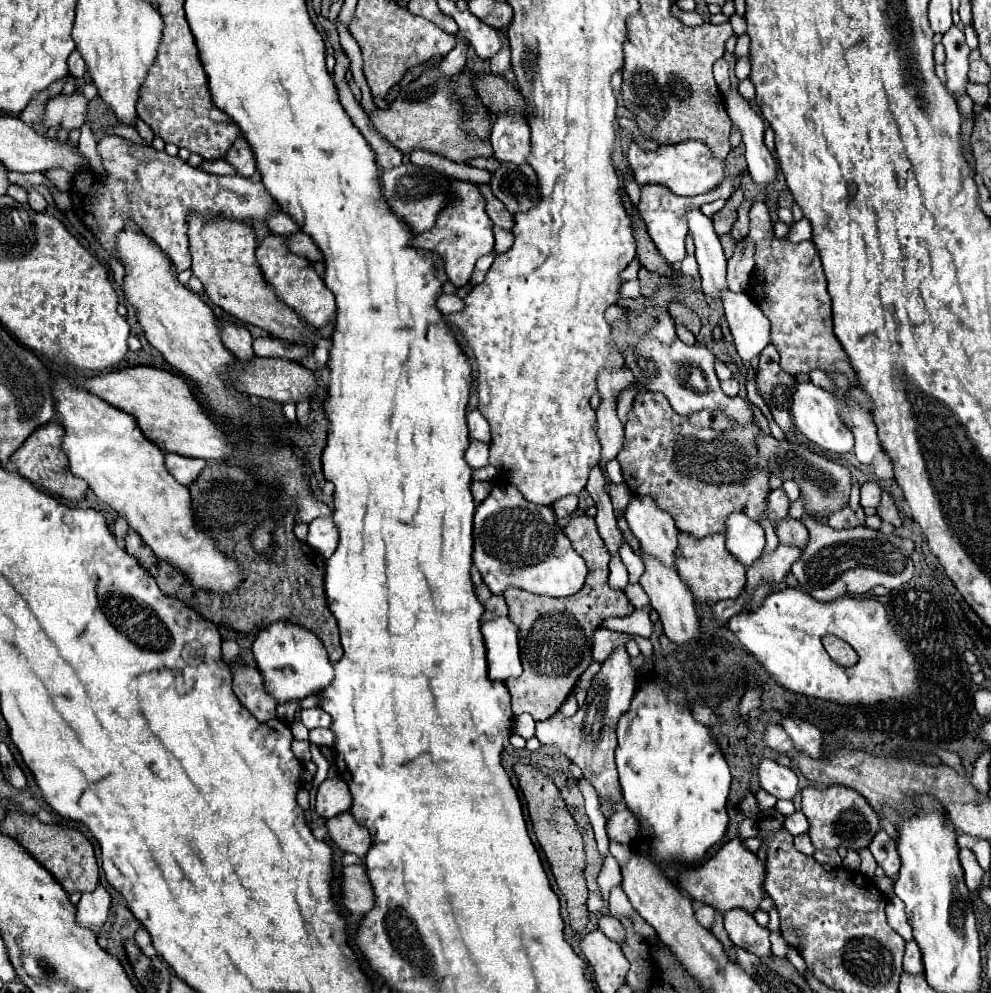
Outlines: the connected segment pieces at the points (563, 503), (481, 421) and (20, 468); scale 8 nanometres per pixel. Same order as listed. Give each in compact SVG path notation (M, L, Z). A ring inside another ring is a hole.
M565 496L559 502L553 502L553 512L557 518L565 518L571 516L577 510L577 496Z
M473 410L467 414L467 424L469 424L469 438L489 444L491 442L491 430L487 420L479 414L479 410Z
M49 422L41 428L37 428L29 438L27 442L23 442L23 446L11 456L11 462L15 466L15 470L27 478L33 486L37 488L43 488L43 490L49 490L51 494L57 494L65 500L71 500L71 502L77 502L81 498L85 498L85 492L87 492L87 484L81 480L81 478L75 478L69 470L69 462L67 462L67 456L61 448L61 442L63 442L63 426L61 424L55 424L55 422Z

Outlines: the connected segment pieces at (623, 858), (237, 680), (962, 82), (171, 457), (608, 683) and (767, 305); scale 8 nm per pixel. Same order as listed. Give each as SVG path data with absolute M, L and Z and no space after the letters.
M611 842L611 846L609 846L609 850L611 850L611 854L613 854L613 858L623 866L627 860L629 860L629 856L631 856L631 850L629 850L629 846L621 846L621 844L617 844L617 842Z
M247 664L237 666L233 670L233 692L259 722L267 722L277 716L277 702L267 694L263 676L257 668Z
M951 26L943 34L943 46L945 46L945 52L947 52L947 60L945 60L947 82L945 82L945 86L953 96L961 96L961 94L965 94L967 84L969 84L967 56L969 56L971 50L965 44L965 34L957 26Z
M165 454L165 464L167 464L167 470L173 474L173 478L179 484L189 486L209 462L199 460L199 458L185 458L179 454Z
M617 648L601 666L599 674L593 678L593 684L587 692L585 704L577 710L575 716L563 718L561 714L555 714L543 722L537 722L535 736L541 744L555 744L573 764L577 764L583 772L583 778L591 782L595 788L599 802L621 802L621 786L617 780L617 768L615 768L615 728L621 718L629 710L631 698L637 688L637 672L629 664L629 654L625 648Z
M765 202L751 206L749 238L755 242L755 268L765 276L765 294L759 300L759 308L771 320L771 344L781 356L781 368L789 374L811 372L819 368L823 372L837 370L845 374L851 386L857 386L855 372L849 366L847 354L833 334L831 322L831 298L827 294L825 274L821 270L819 252L813 242L791 244L777 240Z

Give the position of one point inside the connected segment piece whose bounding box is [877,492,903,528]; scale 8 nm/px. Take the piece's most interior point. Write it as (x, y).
(887, 512)

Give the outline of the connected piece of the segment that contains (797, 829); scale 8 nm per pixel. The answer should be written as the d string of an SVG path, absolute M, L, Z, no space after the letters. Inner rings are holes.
M793 812L791 816L785 818L785 828L793 834L793 836L799 836L801 832L807 832L809 830L809 824L807 824L807 818L803 812Z

